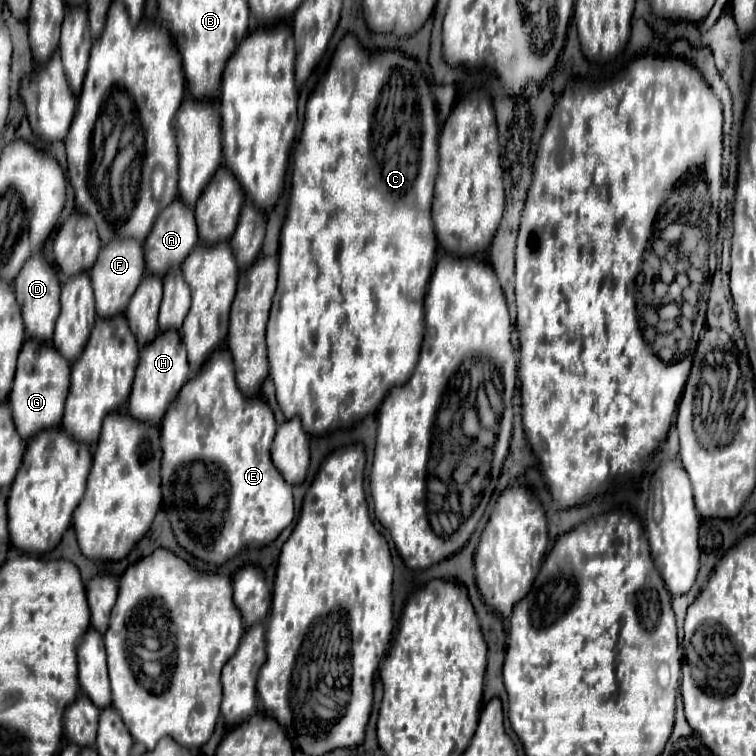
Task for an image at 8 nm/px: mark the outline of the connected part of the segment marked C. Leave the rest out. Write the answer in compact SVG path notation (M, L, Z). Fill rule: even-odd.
M345 35L337 47L331 67L325 79L317 85L307 101L305 125L299 139L299 151L295 151L293 179L291 179L291 197L289 211L281 231L281 249L279 249L279 285L277 301L279 307L273 307L269 327L267 327L267 349L269 349L269 377L275 385L277 403L287 419L299 417L303 429L313 437L325 437L327 431L339 429L347 423L359 421L369 413L375 413L385 399L385 393L397 385L405 385L413 375L413 369L419 359L421 341L425 335L425 289L435 267L437 239L431 225L431 197L433 185L437 179L437 111L429 91L429 83L417 65L417 61L405 57L399 51L381 51L369 55L353 35Z

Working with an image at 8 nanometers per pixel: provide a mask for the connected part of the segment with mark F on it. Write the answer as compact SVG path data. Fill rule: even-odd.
M115 237L109 245L105 245L99 253L99 259L95 263L95 267L89 271L91 283L93 283L93 291L95 291L95 305L97 305L97 317L115 317L115 315L123 315L131 295L135 293L137 285L141 283L145 275L145 261L143 261L143 249L141 243L133 241L133 239L119 239Z

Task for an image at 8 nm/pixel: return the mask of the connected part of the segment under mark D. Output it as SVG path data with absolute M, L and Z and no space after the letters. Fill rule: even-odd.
M41 253L33 255L21 269L21 273L15 279L15 297L19 301L21 307L21 315L23 315L23 325L25 325L25 333L33 339L33 341L51 341L53 337L53 329L55 329L55 321L59 317L59 293L61 293L61 285L57 279L55 269L43 259Z

